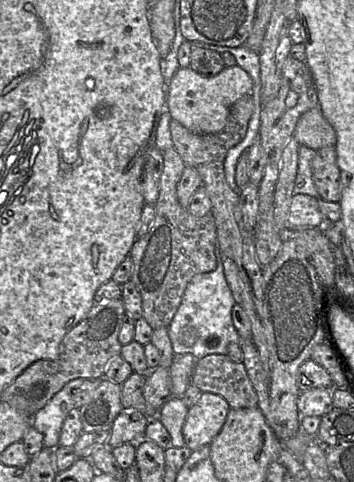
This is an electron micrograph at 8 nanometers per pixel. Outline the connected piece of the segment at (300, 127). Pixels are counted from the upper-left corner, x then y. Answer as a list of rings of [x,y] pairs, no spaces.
[[[319,106],[300,116],[293,137],[300,146],[306,146],[313,150],[336,144],[335,130],[323,116]]]

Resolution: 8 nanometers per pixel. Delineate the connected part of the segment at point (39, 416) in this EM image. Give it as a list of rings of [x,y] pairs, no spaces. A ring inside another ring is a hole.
[[[77,378],[68,382],[50,401],[31,419],[31,426],[43,435],[44,448],[59,446],[63,422],[74,408],[75,395],[86,379]]]

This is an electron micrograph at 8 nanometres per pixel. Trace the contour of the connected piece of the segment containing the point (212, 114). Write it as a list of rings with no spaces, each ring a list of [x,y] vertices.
[[[240,66],[225,67],[213,77],[204,77],[191,67],[179,68],[167,88],[166,109],[172,119],[192,133],[215,134],[223,130],[232,105],[241,97],[251,94],[253,82]]]

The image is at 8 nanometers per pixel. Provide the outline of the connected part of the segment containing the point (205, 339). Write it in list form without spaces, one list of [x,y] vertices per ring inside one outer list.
[[[217,242],[215,256],[217,260],[215,270],[196,274],[191,278],[182,296],[181,304],[167,327],[175,356],[189,353],[199,360],[211,354],[227,355],[227,347],[230,343],[240,345],[241,338],[232,322],[235,300],[224,276],[222,255]]]

